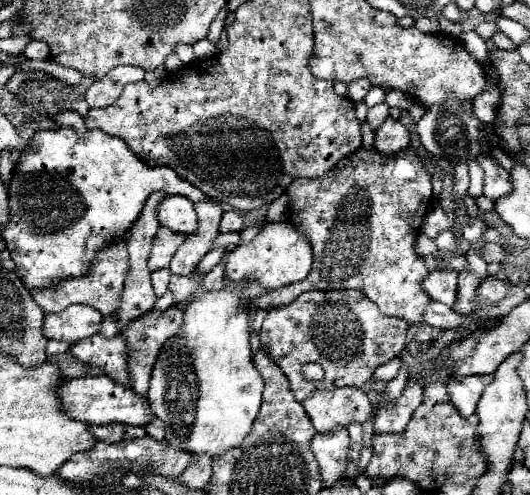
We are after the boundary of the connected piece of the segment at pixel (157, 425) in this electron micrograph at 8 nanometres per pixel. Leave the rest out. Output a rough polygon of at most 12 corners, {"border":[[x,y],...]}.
{"border":[[154,419],[144,429],[150,437],[164,439],[164,421]]}

